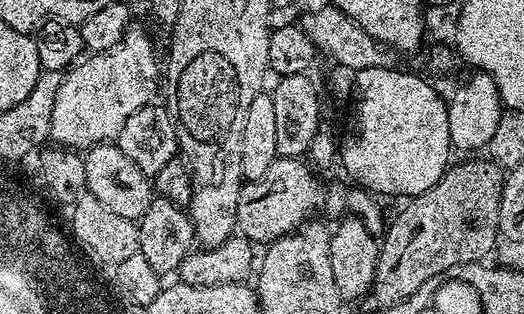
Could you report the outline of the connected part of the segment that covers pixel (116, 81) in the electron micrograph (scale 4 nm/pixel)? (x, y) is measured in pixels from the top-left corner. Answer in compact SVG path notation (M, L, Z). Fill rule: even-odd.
M128 26L122 43L76 62L64 74L57 101L53 101L52 144L63 149L86 149L118 140L121 125L152 102L155 82L161 79L161 59L155 56L146 33L135 26Z

